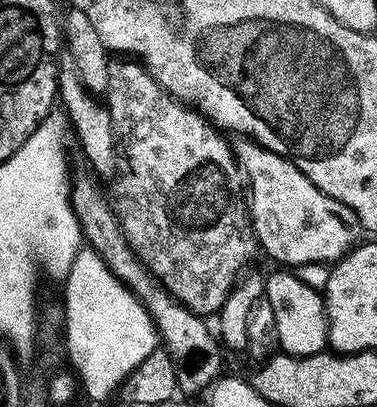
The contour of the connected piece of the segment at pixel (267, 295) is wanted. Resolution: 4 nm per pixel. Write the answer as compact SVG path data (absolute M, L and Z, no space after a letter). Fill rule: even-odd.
M276 269L272 276L265 278L263 298L268 301L268 307L272 310L272 323L276 326L276 339L280 342L279 350L286 355L316 355L328 347L328 318L324 312L324 296L316 291L304 279L291 275L291 270Z

